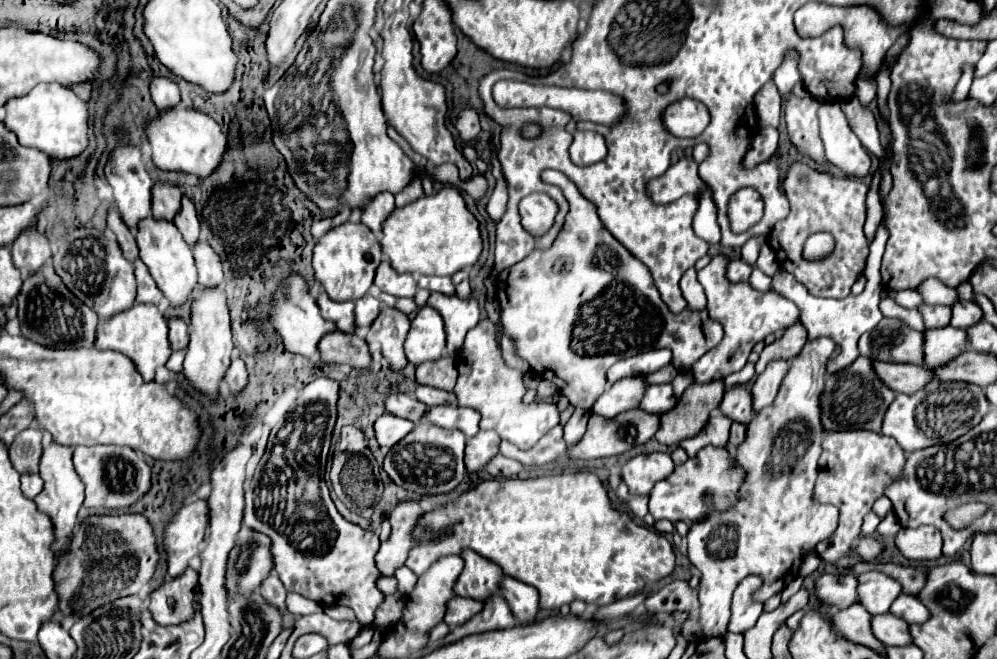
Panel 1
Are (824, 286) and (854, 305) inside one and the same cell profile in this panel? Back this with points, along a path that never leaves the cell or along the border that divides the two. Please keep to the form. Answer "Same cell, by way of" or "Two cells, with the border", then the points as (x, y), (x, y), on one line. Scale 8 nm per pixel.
Two cells, with the border (780, 269), (790, 272), (794, 279), (797, 279), (805, 286), (806, 291), (809, 291), (810, 295), (836, 299), (845, 299), (851, 295)

